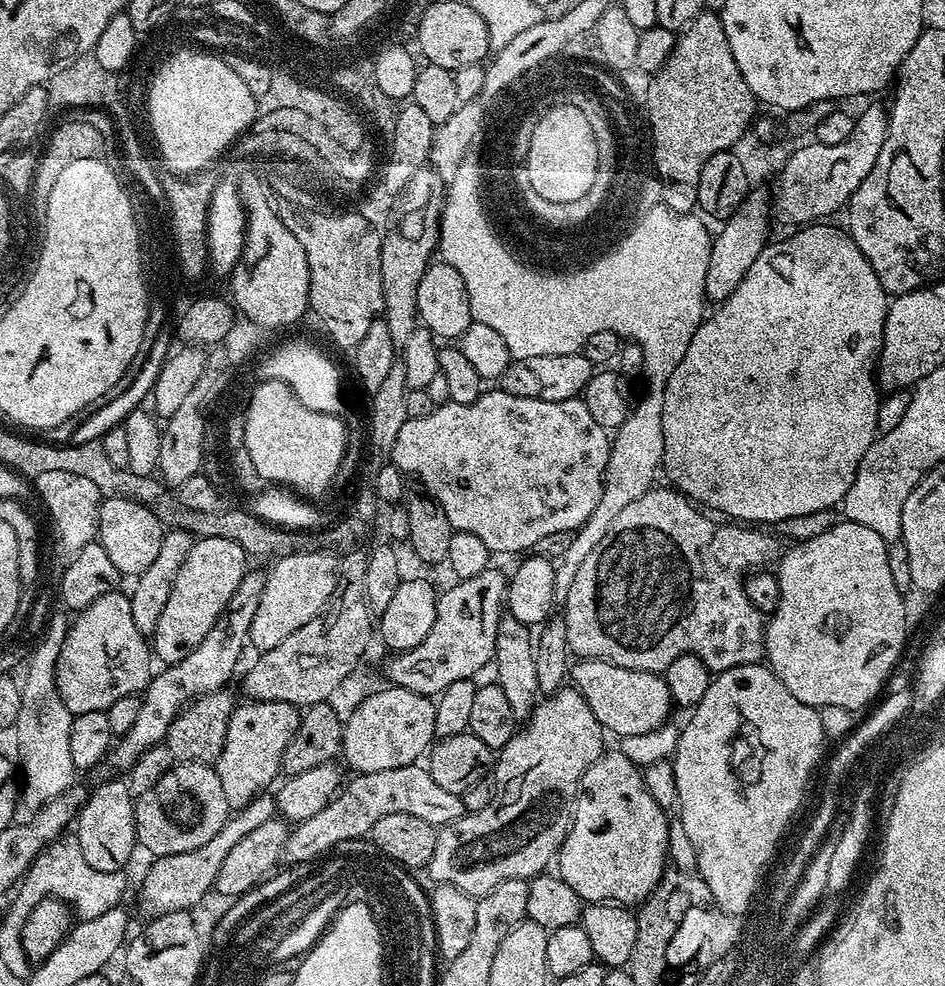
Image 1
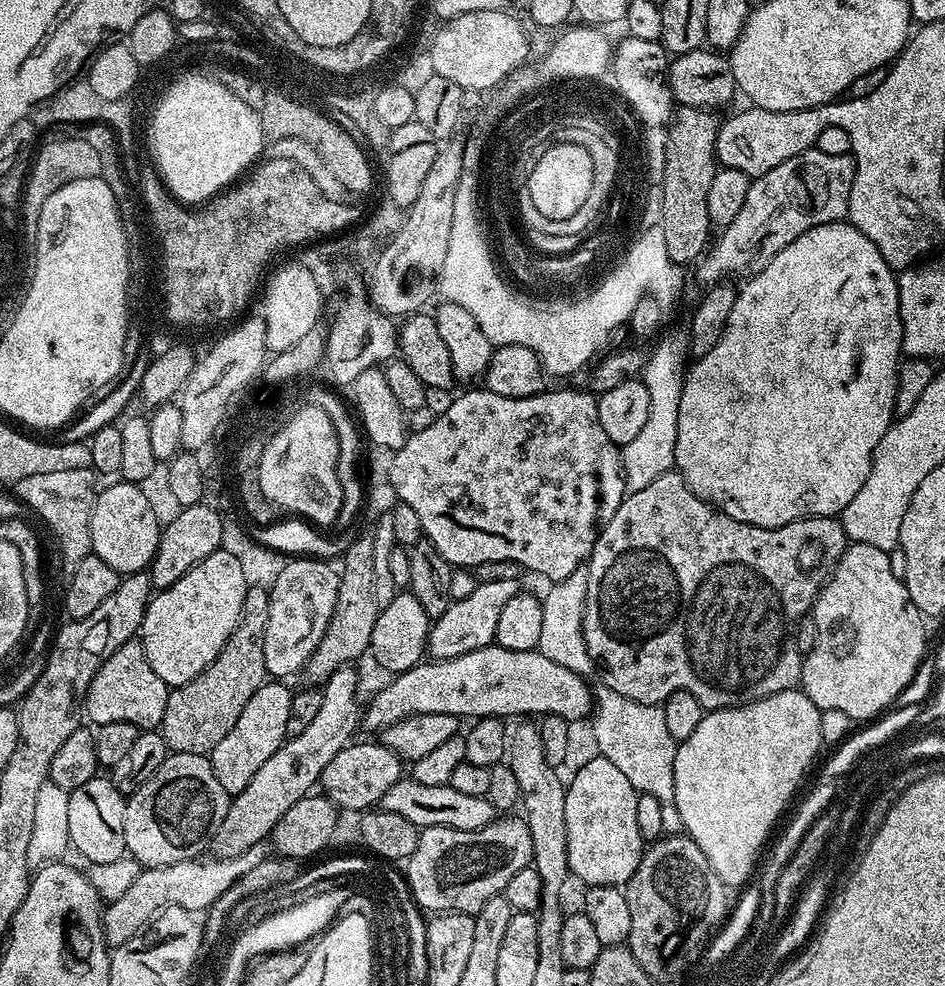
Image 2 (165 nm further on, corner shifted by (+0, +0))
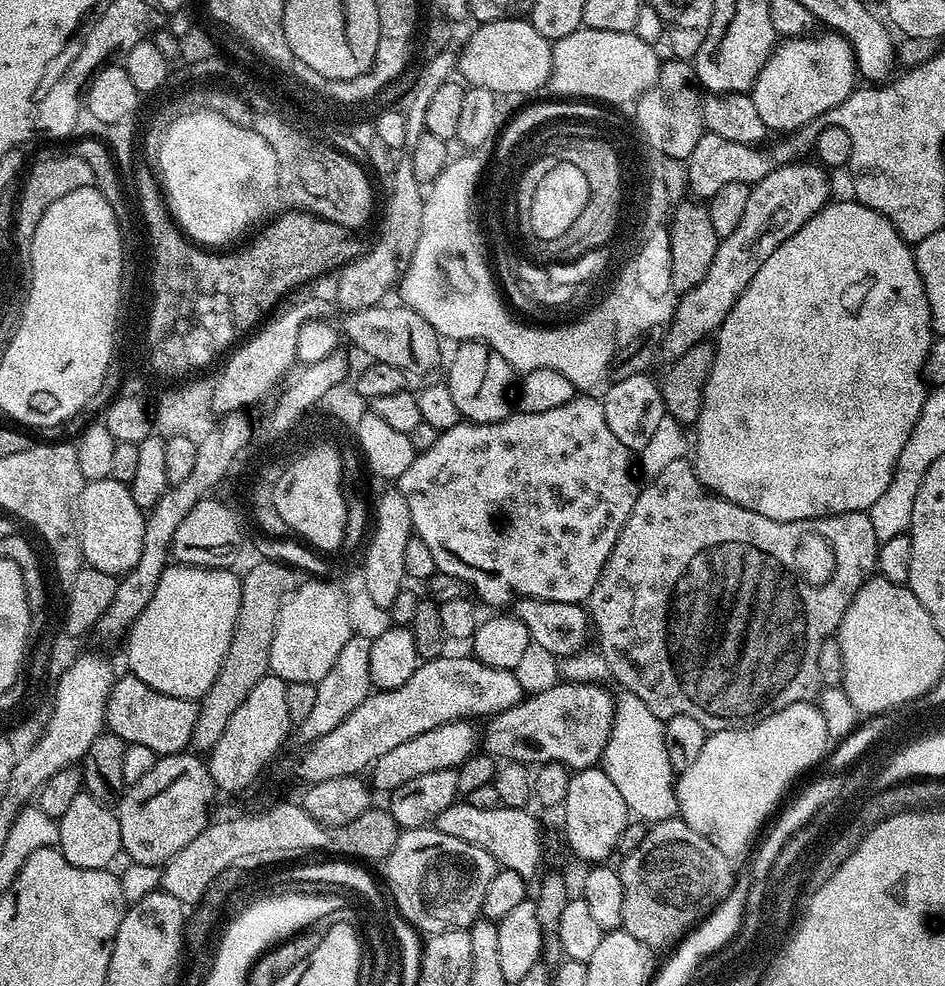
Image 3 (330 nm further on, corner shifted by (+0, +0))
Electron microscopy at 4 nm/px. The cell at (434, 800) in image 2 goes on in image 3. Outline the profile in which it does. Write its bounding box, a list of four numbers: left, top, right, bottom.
[434,802,544,878]

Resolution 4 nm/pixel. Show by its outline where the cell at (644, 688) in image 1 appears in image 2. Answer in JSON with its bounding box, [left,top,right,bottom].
[362,642,594,733]

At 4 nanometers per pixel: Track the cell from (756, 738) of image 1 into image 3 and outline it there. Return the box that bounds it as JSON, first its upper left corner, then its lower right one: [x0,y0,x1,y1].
[675,702,829,852]

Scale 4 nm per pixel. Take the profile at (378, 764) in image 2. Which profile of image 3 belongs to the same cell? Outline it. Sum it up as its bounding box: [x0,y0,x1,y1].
[370,719,482,794]

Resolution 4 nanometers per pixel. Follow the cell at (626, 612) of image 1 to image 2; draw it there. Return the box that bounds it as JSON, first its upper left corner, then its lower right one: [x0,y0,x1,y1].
[582,470,850,710]

